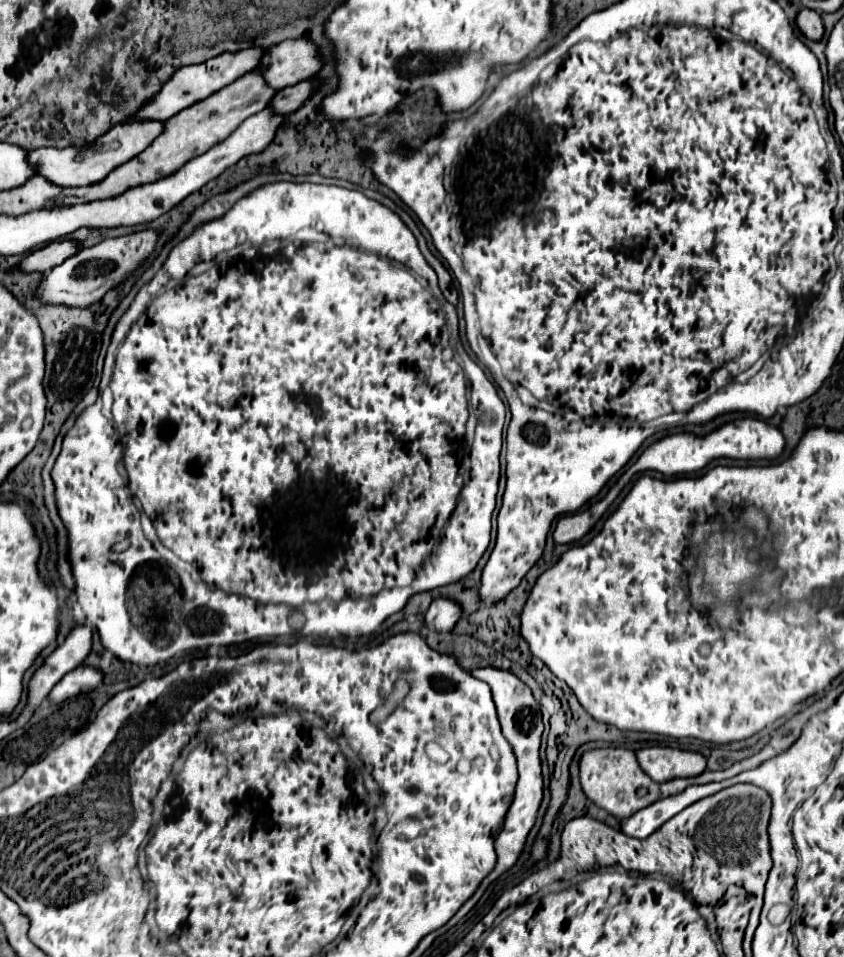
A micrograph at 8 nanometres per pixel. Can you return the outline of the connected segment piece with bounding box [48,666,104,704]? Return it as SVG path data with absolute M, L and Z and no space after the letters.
M78 666L76 670L68 672L48 694L48 702L58 704L64 702L66 698L84 694L84 692L92 692L96 690L104 680L104 674L94 668L94 666Z

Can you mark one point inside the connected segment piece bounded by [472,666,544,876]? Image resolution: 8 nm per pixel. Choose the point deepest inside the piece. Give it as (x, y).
(519, 714)

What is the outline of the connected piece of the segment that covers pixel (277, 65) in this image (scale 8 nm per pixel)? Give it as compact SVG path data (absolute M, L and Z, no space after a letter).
M300 38L272 46L258 66L258 72L264 74L272 88L282 90L314 76L322 70L322 66L320 48L310 38Z

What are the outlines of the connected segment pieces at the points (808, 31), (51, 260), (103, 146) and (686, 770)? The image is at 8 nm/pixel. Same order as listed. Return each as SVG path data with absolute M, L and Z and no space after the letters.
M804 8L798 14L796 24L804 32L806 38L810 38L810 40L822 40L824 38L824 24L822 24L822 18L820 18L818 12L812 12L812 10Z
M60 240L60 242L52 242L40 250L34 250L32 254L28 254L22 262L20 262L20 270L26 274L32 272L48 272L52 266L64 262L66 258L70 258L72 254L78 252L78 246L72 240Z
M144 120L144 122L132 122L126 126L116 126L108 134L96 140L96 146L90 150L78 150L74 146L58 150L58 148L38 148L28 152L28 164L36 164L36 176L48 178L48 182L62 186L62 188L80 188L90 186L100 180L104 180L114 168L128 162L136 154L140 154L146 146L152 144L156 136L160 136L164 130L164 124L158 120Z
M642 748L636 752L642 770L656 782L680 776L698 776L706 770L706 758L698 752L678 748Z

